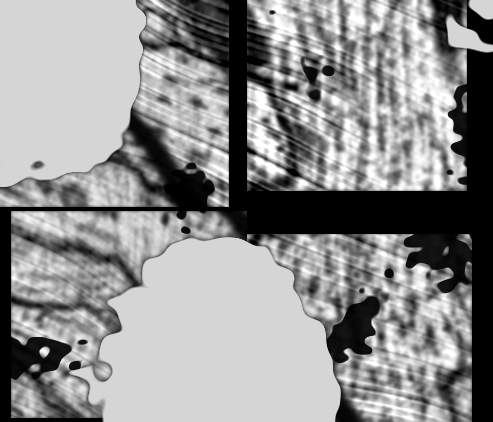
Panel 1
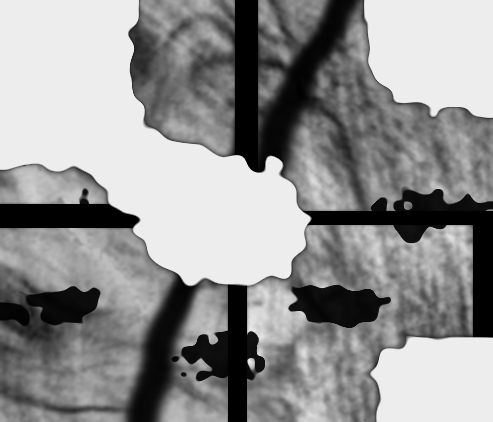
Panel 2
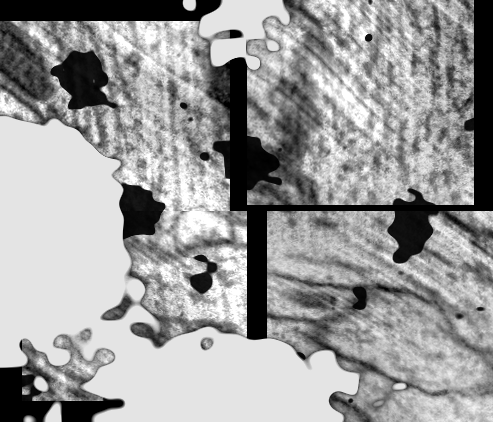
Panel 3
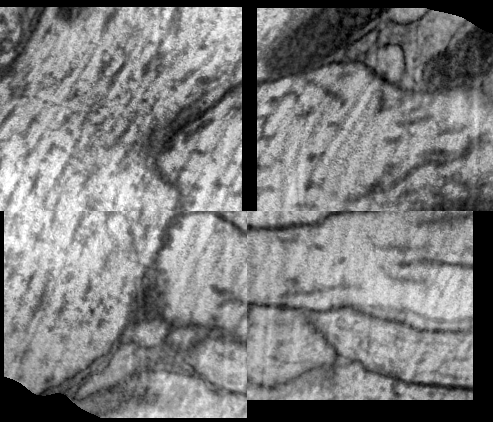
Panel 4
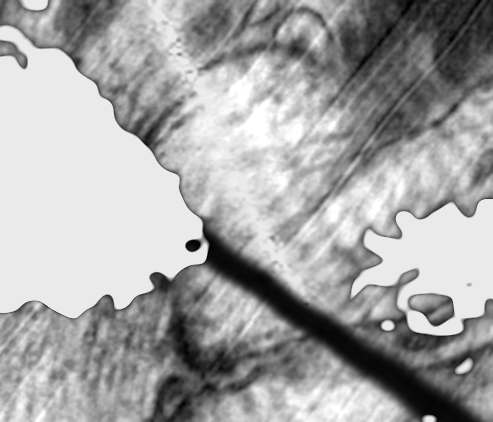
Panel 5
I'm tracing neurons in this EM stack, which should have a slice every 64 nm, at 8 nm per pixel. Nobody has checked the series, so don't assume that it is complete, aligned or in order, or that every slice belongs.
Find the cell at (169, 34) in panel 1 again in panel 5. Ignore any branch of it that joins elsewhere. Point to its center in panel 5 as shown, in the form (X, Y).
(305, 30)

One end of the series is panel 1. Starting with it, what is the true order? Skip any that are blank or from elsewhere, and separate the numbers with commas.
1, 4, 3, 5, 2

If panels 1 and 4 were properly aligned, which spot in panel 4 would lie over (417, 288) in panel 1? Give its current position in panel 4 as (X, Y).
(15, 169)

